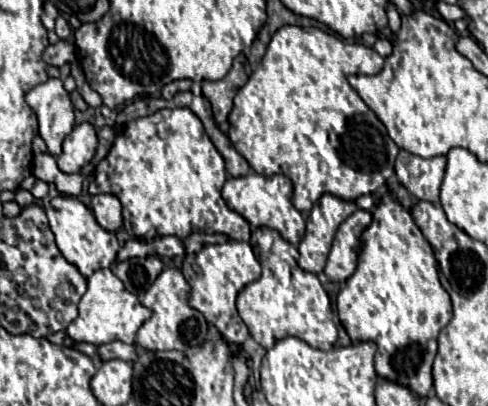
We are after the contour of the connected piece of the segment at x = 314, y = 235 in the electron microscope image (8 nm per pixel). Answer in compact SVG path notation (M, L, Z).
M323 194L311 208L309 216L307 216L307 230L305 230L305 236L299 244L299 266L307 272L313 272L313 274L319 274L323 272L325 268L325 262L327 262L327 254L331 250L331 244L333 244L333 238L335 238L335 232L339 228L339 224L349 218L355 210L371 210L374 206L374 199L372 195L364 195L353 200L343 200L343 198L337 198L333 194Z

